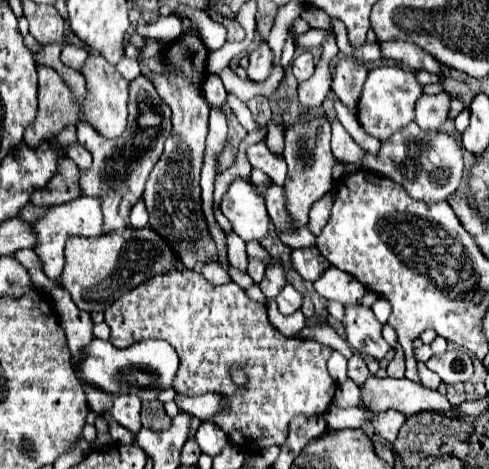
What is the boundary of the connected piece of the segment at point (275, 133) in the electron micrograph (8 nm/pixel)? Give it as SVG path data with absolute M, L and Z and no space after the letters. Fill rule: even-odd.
M273 123L267 125L267 137L265 143L269 150L274 154L283 154L284 151L284 133L283 129L275 127Z

